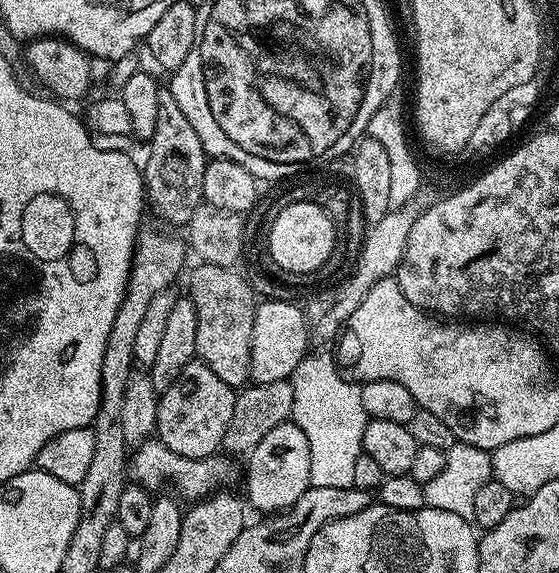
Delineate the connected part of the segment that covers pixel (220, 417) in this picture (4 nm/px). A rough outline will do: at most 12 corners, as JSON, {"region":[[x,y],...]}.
{"region":[[194,359],[160,394],[155,436],[219,454],[237,390]]}

